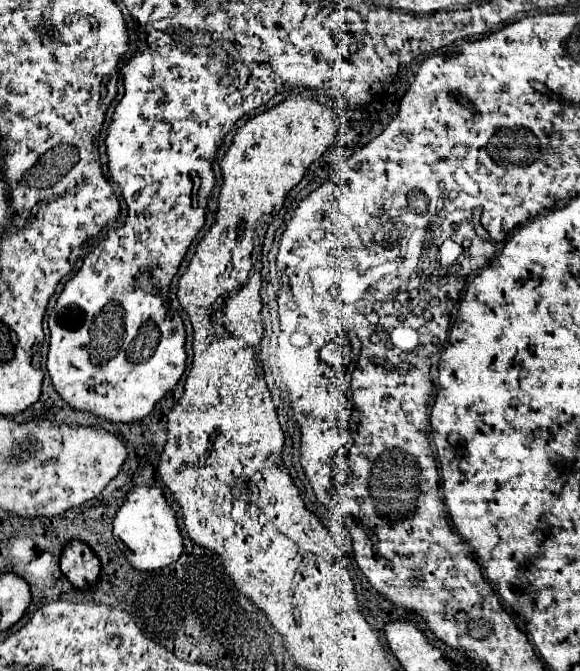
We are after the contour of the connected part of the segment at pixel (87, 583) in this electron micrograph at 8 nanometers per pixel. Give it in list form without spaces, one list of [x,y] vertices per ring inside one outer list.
[[[70,541],[68,545],[64,545],[60,569],[72,581],[74,587],[86,589],[98,583],[100,561],[96,553],[88,549],[88,545],[84,545],[84,541]]]

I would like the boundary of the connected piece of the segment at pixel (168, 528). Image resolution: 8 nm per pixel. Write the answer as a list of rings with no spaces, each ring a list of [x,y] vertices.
[[[140,485],[128,493],[114,517],[114,539],[120,543],[128,563],[140,571],[162,569],[176,561],[182,553],[182,535],[178,529],[178,519],[168,505],[164,491],[154,485]]]

